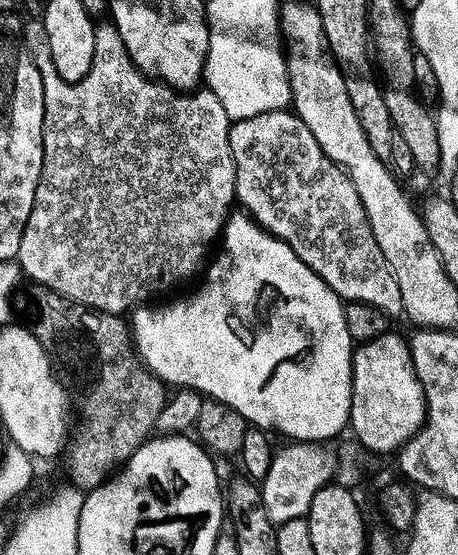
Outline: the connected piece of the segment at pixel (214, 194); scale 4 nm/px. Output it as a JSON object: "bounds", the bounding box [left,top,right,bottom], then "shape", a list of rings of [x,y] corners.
{"bounds":[17,20,237,315],"shape":[[[42,20],[27,21],[25,25],[27,46],[31,52],[33,63],[37,63],[37,71],[41,71],[41,79],[45,83],[45,127],[43,128],[43,174],[41,183],[37,187],[37,199],[33,207],[33,215],[29,215],[29,227],[25,227],[25,239],[21,239],[21,251],[17,262],[22,272],[40,289],[48,289],[65,299],[96,313],[113,313],[127,315],[136,307],[148,304],[150,297],[158,293],[167,293],[186,281],[204,272],[209,258],[212,256],[211,248],[216,248],[217,242],[222,238],[227,227],[227,221],[233,215],[237,205],[235,192],[237,191],[237,163],[233,159],[231,146],[232,121],[225,115],[225,107],[221,107],[221,99],[213,95],[213,91],[206,87],[198,91],[176,91],[170,85],[163,84],[158,79],[152,79],[142,73],[133,63],[125,43],[121,39],[114,24],[100,24],[95,31],[95,54],[93,67],[85,79],[77,83],[69,83],[57,75],[57,67],[53,63],[53,55],[49,47],[49,35],[45,31]]]}

